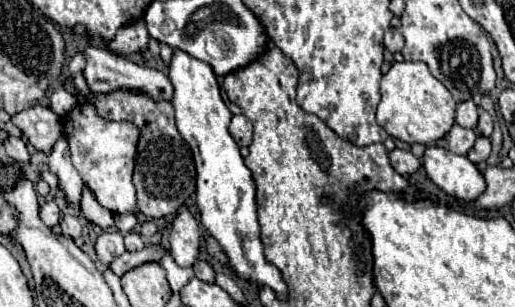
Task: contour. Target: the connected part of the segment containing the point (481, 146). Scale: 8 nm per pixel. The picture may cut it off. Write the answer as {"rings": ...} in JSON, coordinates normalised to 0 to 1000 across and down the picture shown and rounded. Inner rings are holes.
{"rings":[[[930,440],[922,479],[907,498],[907,511],[911,511],[918,531],[930,531],[930,524],[942,524],[942,518],[950,511],[950,498],[953,498],[953,459],[950,459],[950,446]]]}

